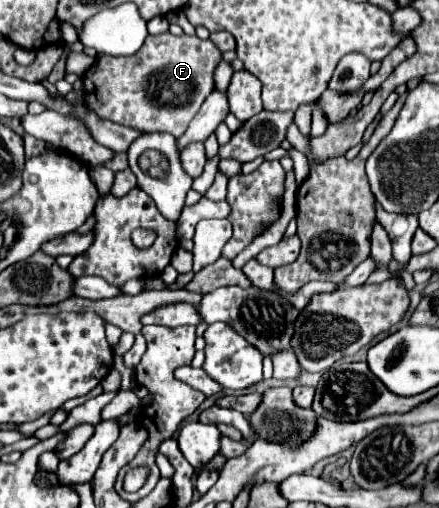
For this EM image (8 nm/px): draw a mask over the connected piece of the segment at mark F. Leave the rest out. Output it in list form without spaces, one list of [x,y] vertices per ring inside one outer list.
[[[171,32],[159,36],[147,36],[143,48],[135,56],[113,58],[113,56],[97,56],[95,64],[83,76],[85,100],[101,118],[109,118],[117,124],[137,128],[139,132],[169,132],[179,138],[187,124],[193,120],[195,112],[199,112],[205,96],[209,96],[215,88],[213,70],[221,60],[221,52],[215,48],[211,40],[199,40],[197,36],[173,36]]]

